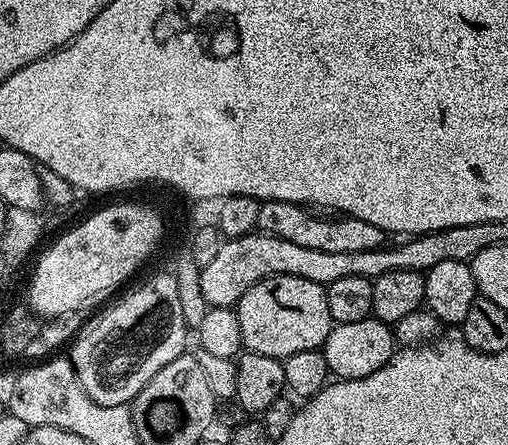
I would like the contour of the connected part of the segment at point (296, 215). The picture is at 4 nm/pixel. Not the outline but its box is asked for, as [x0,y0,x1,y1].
[259,200,385,254]

